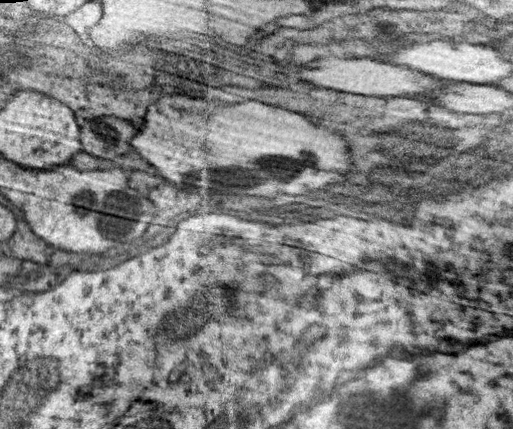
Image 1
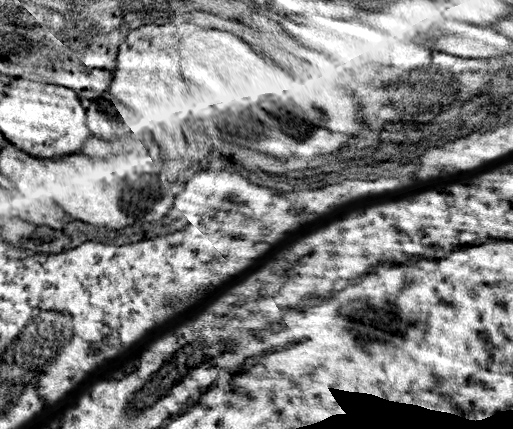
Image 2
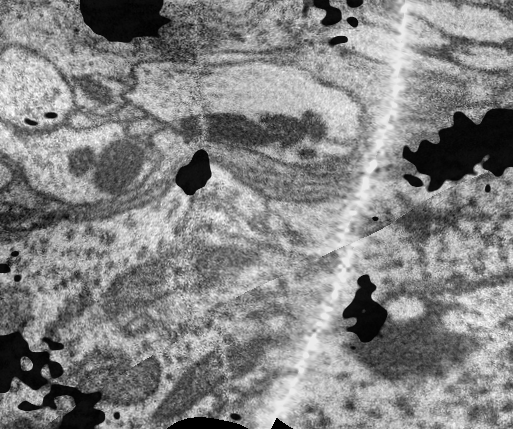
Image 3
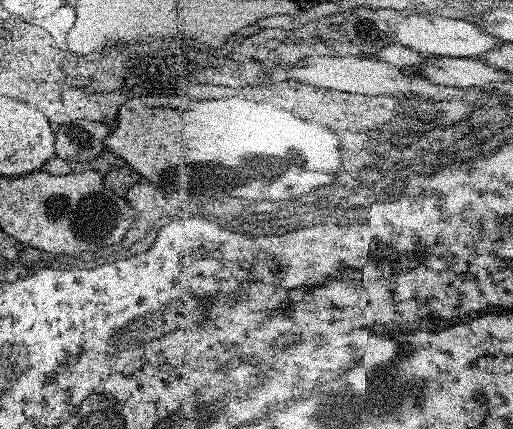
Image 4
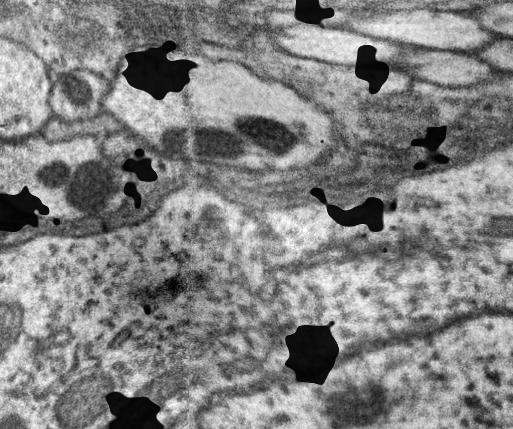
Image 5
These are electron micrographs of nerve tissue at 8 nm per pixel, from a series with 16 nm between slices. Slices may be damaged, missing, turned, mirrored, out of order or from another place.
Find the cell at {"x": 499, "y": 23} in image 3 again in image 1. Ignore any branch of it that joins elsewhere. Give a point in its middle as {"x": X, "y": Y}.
{"x": 457, "y": 62}

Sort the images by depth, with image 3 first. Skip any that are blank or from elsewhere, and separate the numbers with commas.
3, 4, 1, 2, 5

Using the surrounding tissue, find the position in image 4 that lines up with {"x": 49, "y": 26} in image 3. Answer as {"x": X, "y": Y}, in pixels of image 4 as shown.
{"x": 39, "y": 76}

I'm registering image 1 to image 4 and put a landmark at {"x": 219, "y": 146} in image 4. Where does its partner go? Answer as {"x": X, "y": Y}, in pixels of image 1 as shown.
{"x": 238, "y": 151}

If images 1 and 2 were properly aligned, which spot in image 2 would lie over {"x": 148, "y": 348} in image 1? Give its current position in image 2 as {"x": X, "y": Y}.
{"x": 147, "y": 318}

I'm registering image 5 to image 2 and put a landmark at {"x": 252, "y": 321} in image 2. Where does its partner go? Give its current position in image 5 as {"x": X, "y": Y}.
{"x": 223, "y": 354}

